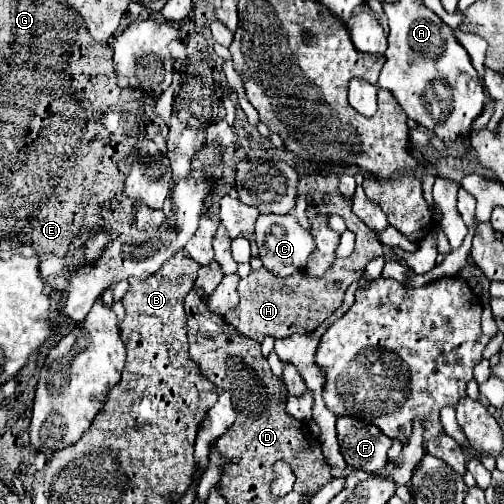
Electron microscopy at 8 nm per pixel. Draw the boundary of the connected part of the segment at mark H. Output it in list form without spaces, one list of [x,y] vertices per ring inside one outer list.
[[[336,185],[332,187],[330,201],[320,205],[318,209],[326,211],[326,213],[336,213],[346,221],[348,229],[356,235],[354,251],[346,259],[336,259],[332,269],[328,269],[324,273],[324,277],[312,277],[306,271],[300,271],[286,279],[280,279],[280,277],[274,277],[272,273],[268,273],[266,269],[250,271],[250,275],[240,279],[240,283],[238,283],[240,303],[224,317],[224,321],[228,325],[232,325],[238,333],[242,333],[244,337],[250,337],[250,339],[262,343],[262,339],[268,335],[274,339],[282,339],[282,337],[288,337],[294,333],[314,331],[326,317],[330,317],[340,307],[340,303],[344,299],[344,291],[362,277],[367,263],[374,257],[384,255],[384,245],[378,241],[376,233],[370,227],[366,227],[352,213],[352,199],[342,197]]]

